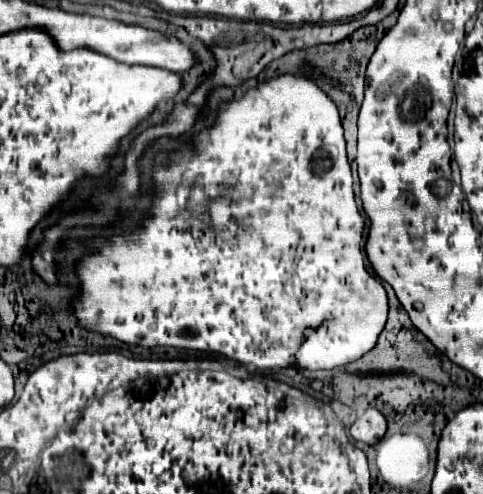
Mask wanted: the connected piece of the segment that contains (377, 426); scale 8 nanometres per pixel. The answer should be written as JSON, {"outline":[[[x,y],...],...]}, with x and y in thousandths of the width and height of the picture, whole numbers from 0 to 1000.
{"outline":[[[760,828],[731,860],[727,860],[727,885],[735,893],[747,893],[756,901],[776,901],[793,889],[801,872],[801,852],[789,832]]]}

